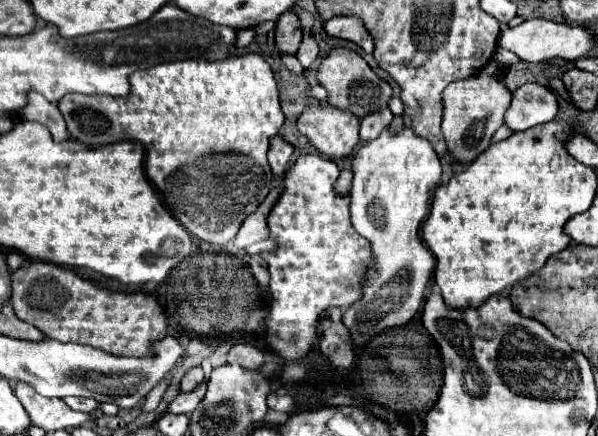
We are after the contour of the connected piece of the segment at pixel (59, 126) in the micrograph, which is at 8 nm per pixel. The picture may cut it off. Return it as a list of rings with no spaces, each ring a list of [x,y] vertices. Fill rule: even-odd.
[[[29,93],[29,105],[25,105],[25,109],[21,109],[21,113],[23,113],[23,119],[37,121],[37,123],[43,123],[45,127],[49,127],[51,137],[55,141],[69,139],[65,119],[59,113],[57,105],[45,101],[45,97],[41,97],[39,93]]]

